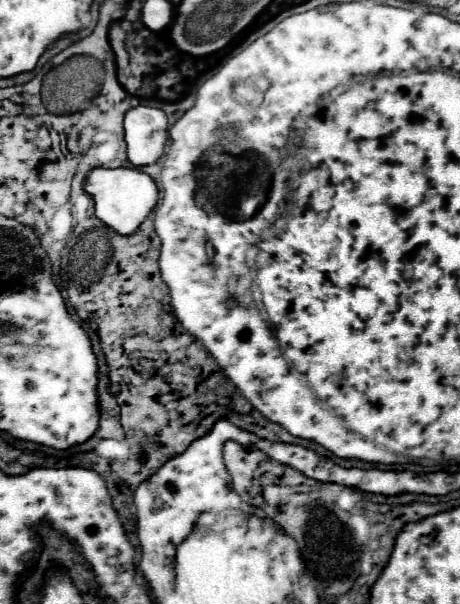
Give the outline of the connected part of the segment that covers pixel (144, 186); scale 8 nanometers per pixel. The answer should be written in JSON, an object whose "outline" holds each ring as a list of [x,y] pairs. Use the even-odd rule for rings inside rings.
{"outline":[[[96,167],[86,175],[84,185],[90,179],[92,179],[94,215],[120,235],[132,235],[158,203],[159,193],[156,183],[152,181],[150,175],[142,173],[140,169],[122,169],[122,167],[120,169],[104,169],[104,167]]]}

